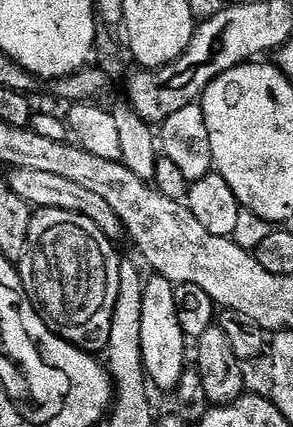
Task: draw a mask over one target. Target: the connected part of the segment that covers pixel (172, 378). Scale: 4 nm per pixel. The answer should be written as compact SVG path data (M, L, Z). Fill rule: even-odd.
M153 273L145 279L143 289L143 321L139 324L139 338L143 340L143 365L154 388L172 392L179 385L179 377L187 370L185 346L187 340L175 313L175 285ZM151 276L151 277L150 277Z

